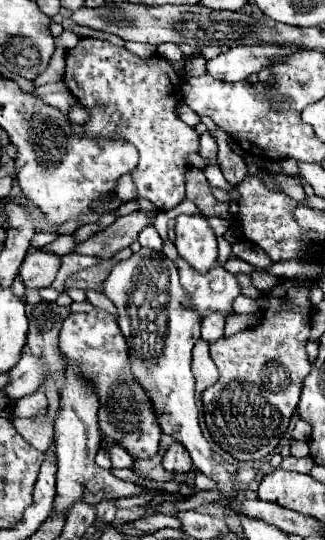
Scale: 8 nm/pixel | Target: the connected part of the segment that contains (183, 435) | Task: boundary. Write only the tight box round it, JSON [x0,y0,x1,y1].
[100,248,236,492]

